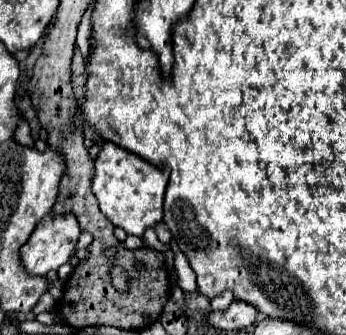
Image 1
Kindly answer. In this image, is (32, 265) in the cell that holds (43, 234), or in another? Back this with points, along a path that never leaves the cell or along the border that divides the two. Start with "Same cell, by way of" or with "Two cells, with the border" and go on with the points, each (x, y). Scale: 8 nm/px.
Same cell, by way of (32, 243)

